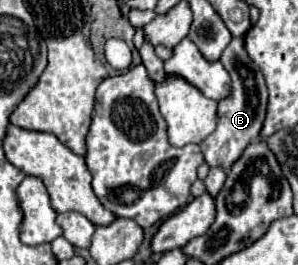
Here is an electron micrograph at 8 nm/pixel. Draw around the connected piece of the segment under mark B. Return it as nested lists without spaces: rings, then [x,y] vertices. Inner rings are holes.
[[[234,37],[228,43],[220,61],[232,77],[232,89],[230,89],[230,97],[218,103],[218,127],[214,129],[214,133],[210,137],[206,137],[200,143],[200,149],[202,149],[204,159],[210,167],[218,165],[218,167],[224,167],[226,171],[230,171],[234,161],[238,161],[238,157],[244,153],[246,145],[250,145],[252,141],[256,141],[260,137],[262,121],[266,119],[268,89],[266,89],[266,81],[262,77],[262,71],[248,57],[242,37]]]

